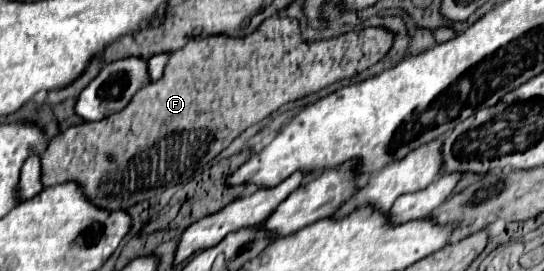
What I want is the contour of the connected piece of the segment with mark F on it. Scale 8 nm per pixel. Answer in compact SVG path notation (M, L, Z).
M272 17L244 37L224 37L216 33L212 37L200 37L200 41L190 41L180 51L172 53L162 79L148 85L148 89L140 89L120 113L98 123L74 125L52 137L42 155L42 183L48 187L64 181L78 181L98 207L130 209L140 201L158 197L174 185L190 181L204 165L226 149L234 137L266 119L282 105L316 93L340 79L354 77L378 63L394 45L394 37L396 35L386 27L366 27L334 39L306 41L300 33L298 19Z

